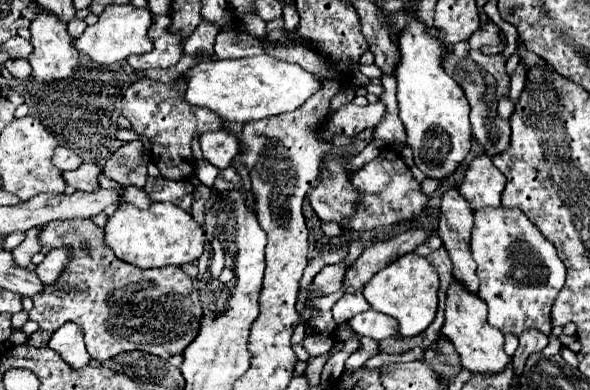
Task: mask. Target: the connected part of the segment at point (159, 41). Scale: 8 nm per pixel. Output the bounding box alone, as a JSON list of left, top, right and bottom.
[127,16,183,70]

